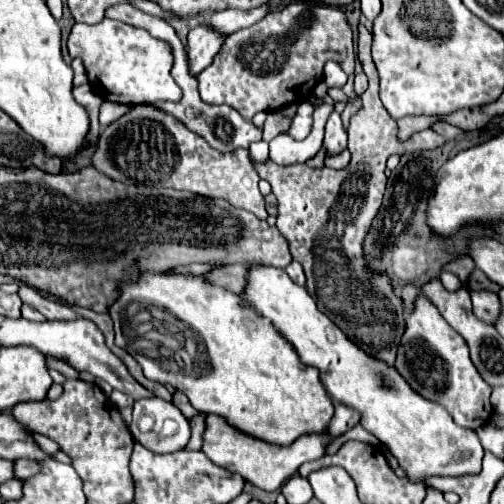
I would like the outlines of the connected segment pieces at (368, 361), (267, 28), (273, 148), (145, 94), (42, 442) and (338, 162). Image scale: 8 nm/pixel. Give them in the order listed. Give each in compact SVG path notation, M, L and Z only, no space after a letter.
M249 266L249 278L247 278L247 292L243 298L265 318L269 318L279 332L285 334L285 338L297 348L299 358L305 364L311 364L319 370L321 384L325 386L327 394L333 402L347 404L361 412L361 426L375 434L383 444L389 446L391 454L399 460L401 468L407 470L409 480L421 482L427 476L465 476L465 474L477 474L481 470L483 460L483 446L475 432L465 430L455 424L455 420L449 416L445 408L439 404L431 404L423 396L419 396L411 386L403 380L403 376L387 366L381 360L371 358L365 354L357 344L353 344L315 304L315 300L309 296L309 292L303 286L297 286L285 270L281 268L267 268L267 266Z
M293 2L283 10L267 14L267 18L263 18L259 24L231 34L223 44L221 52L215 56L213 64L199 74L199 92L207 104L229 104L243 118L251 120L257 112L271 112L283 108L285 104L305 102L311 96L317 82L323 80L323 66L327 60L339 62L347 74L353 74L355 70L353 30L345 12L325 4Z
M321 104L313 112L313 130L304 140L297 141L287 134L281 134L269 142L269 157L281 166L304 163L313 158L323 144L323 124L327 122L331 104Z
M109 20L95 26L75 24L67 40L69 56L83 60L89 84L97 96L119 104L155 104L155 102L175 102L181 96L181 88L171 78L173 56L171 48L161 40L149 36L145 30Z
M28 431L28 432L44 452L48 454L54 454L60 451L59 445L55 441L51 440L50 438L43 436L41 434L35 433L33 431Z
M343 150L335 156L325 156L325 166L327 168L345 168L349 164L349 150Z

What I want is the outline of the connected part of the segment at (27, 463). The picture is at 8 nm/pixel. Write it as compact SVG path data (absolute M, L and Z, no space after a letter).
M15 460L15 476L17 476L19 480L31 478L31 476L35 476L39 470L41 470L41 464L39 464L39 462L33 462L33 460Z

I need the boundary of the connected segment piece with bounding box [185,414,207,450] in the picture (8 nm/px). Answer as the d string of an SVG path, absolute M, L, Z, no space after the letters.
M197 414L191 418L191 444L187 444L189 448L185 450L201 450L201 436L205 432L205 418L207 414Z

